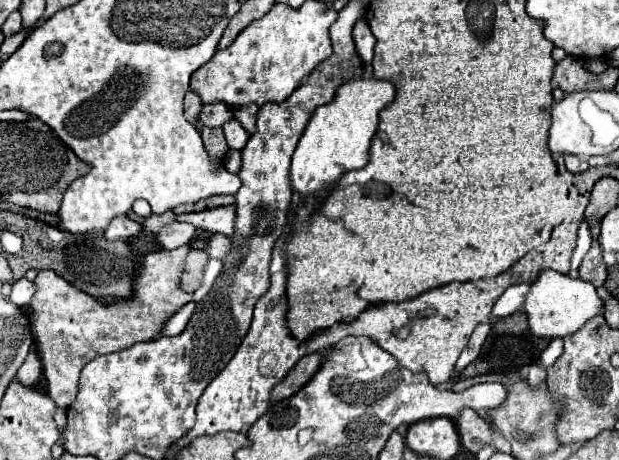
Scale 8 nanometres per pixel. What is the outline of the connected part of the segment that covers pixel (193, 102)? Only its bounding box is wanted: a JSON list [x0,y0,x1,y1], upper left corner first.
[184,91,202,125]

